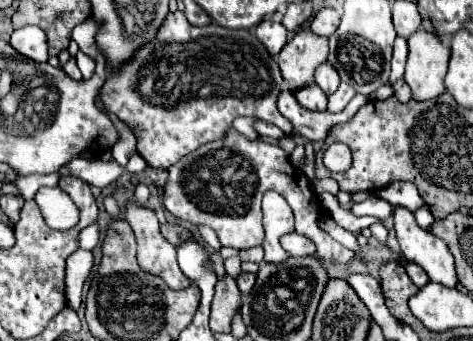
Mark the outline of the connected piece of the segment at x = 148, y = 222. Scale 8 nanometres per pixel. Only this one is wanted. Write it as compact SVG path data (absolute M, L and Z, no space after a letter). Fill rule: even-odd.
M129 200L127 206L125 206L125 220L129 222L129 226L133 228L133 234L137 238L137 262L139 262L139 266L145 272L149 272L149 274L159 276L173 290L187 288L187 284L191 280L181 272L181 268L177 264L175 248L161 236L161 232L159 232L159 220L157 220L155 212L149 210L149 208L145 208L145 206L139 206L135 200Z

